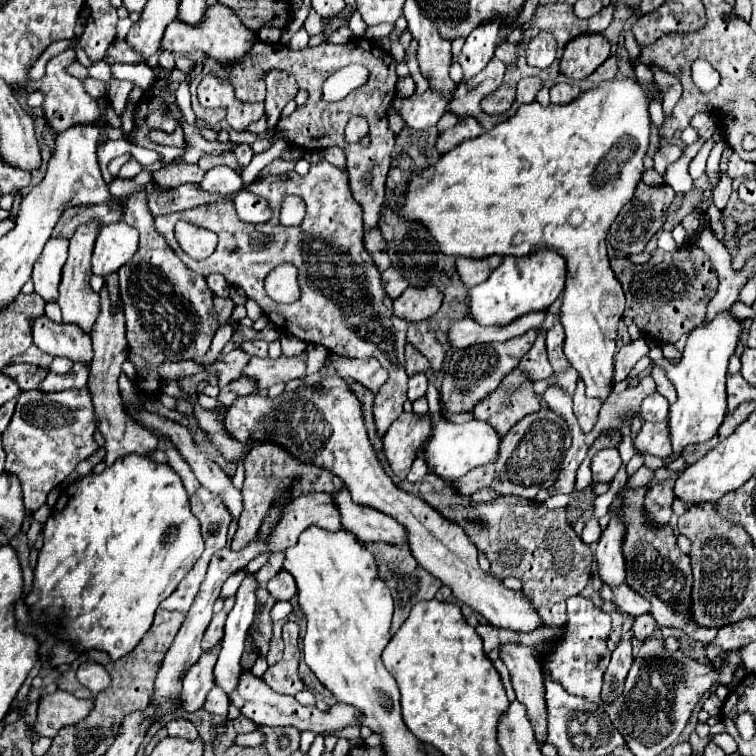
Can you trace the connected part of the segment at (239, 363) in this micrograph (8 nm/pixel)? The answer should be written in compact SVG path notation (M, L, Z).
M238 347L236 351L228 353L222 361L218 361L214 367L210 367L210 373L218 375L220 387L226 387L226 383L230 383L232 379L238 379L242 375L248 361L250 361L250 355Z

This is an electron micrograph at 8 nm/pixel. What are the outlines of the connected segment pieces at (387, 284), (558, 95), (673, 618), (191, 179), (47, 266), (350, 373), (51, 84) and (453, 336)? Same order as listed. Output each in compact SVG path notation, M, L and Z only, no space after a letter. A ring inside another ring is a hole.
M388 267L384 273L382 273L382 279L384 279L384 289L388 289L388 295L392 299L396 299L406 287L408 287L408 279L402 275L400 269L396 267Z
M558 83L558 85L550 87L550 99L552 99L552 103L564 105L568 101L574 101L578 95L580 95L580 87L576 87L576 85Z
M646 487L626 491L624 503L622 503L622 521L626 523L626 539L624 539L624 555L626 555L626 583L634 587L640 595L644 595L652 605L652 615L660 625L680 627L688 637L694 641L704 643L708 647L712 639L716 639L718 629L700 629L692 627L684 615L688 615L688 603L690 603L690 589L692 589L692 571L690 571L690 559L686 553L682 553L676 547L676 535L672 529L656 527L652 521L648 521L642 513L642 497L646 493Z
M172 165L154 173L154 179L164 187L180 187L184 183L200 183L204 171L198 165Z
M50 237L44 251L40 253L34 271L34 291L42 295L46 301L56 301L56 287L60 283L60 271L68 257L68 239Z
M328 355L328 365L334 367L336 375L342 379L354 379L368 387L372 393L378 393L378 389L386 381L386 371L376 359L350 359L342 355Z
M68 49L68 51L60 53L60 55L52 57L48 61L48 65L46 65L44 79L32 81L32 91L40 89L40 91L46 93L46 101L44 101L42 109L44 109L44 115L48 115L48 121L52 123L52 129L54 131L66 131L68 127L74 127L74 125L94 125L100 119L100 115L102 115L100 105L96 103L96 99L92 99L84 91L82 83L76 77L68 75L66 69L64 69L64 67L68 67L74 61L74 55L76 53Z
M532 311L530 315L522 315L508 325L480 325L472 317L464 317L462 321L452 323L448 339L454 349L464 349L476 343L492 343L492 341L508 341L524 335L530 329L538 329L548 311Z

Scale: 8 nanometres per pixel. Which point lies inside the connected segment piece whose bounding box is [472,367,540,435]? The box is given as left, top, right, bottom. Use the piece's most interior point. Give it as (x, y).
(516, 397)

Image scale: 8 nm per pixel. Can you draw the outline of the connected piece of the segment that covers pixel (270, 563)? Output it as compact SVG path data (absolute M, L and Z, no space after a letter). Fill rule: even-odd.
M272 553L270 559L266 561L266 565L256 573L258 575L258 585L260 587L266 587L266 583L282 569L282 563L284 563L284 553Z

